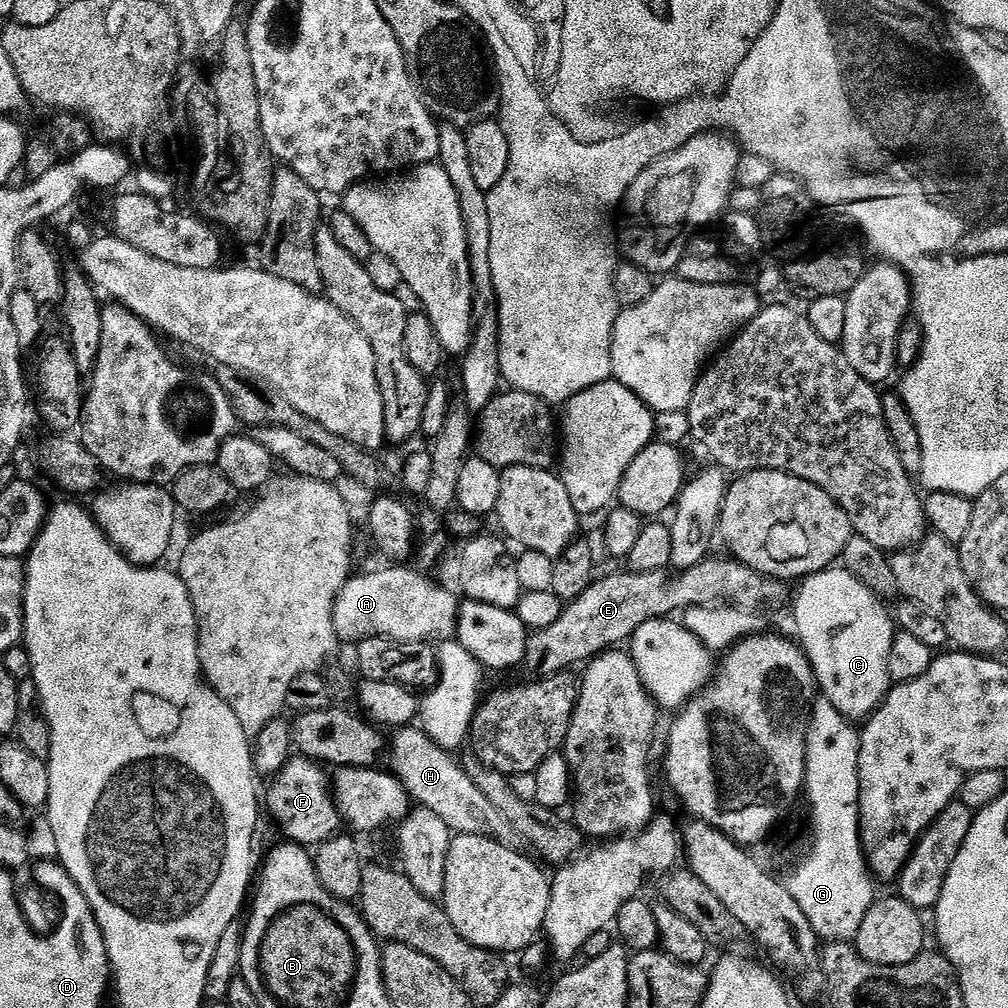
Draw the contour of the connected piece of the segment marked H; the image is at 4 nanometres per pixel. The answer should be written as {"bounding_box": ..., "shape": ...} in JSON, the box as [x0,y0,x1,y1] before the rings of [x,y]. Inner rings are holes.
{"bounding_box":[390,726,505,838],"shape":[[[405,726],[395,733],[396,736],[392,742],[390,740],[390,750],[392,746],[392,768],[397,780],[404,786],[404,791],[419,807],[430,810],[438,814],[442,822],[446,822],[449,833],[459,834],[461,836],[489,836],[491,838],[500,838],[505,835],[504,820],[496,815],[494,806],[483,797],[482,792],[478,790],[463,769],[454,761],[447,751],[444,751],[434,741],[422,732],[419,727]]]}

